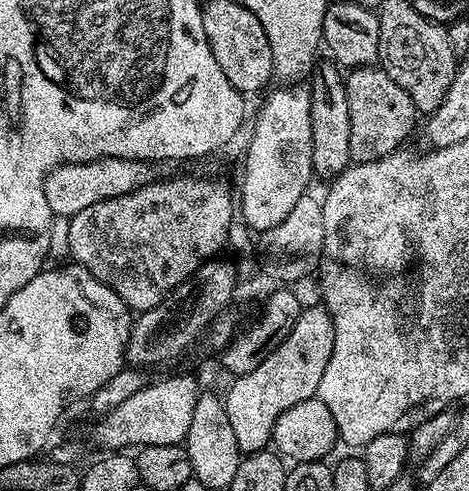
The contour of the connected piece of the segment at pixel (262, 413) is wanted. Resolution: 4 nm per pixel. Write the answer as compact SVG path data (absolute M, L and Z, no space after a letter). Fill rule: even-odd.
M304 305L297 324L293 324L293 332L285 336L281 348L273 351L261 363L261 368L253 368L253 372L238 375L232 381L235 383L225 393L225 405L229 424L233 424L233 433L244 455L268 449L277 420L285 408L293 408L293 404L301 404L301 400L318 395L321 376L325 376L325 364L329 364L329 356L333 352L334 331L326 306Z

